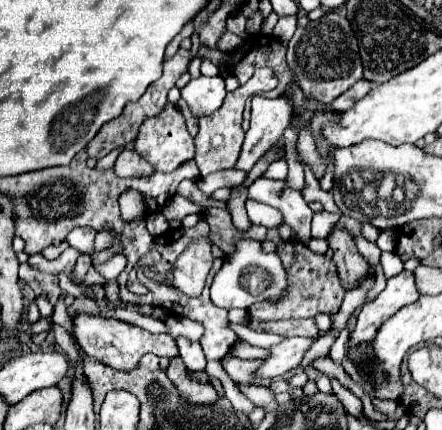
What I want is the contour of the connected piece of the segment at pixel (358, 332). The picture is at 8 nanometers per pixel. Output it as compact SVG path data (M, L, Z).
M402 271L394 277L390 277L386 289L372 303L366 303L362 307L362 311L358 313L356 327L348 339L348 349L358 347L360 343L372 341L372 337L376 335L376 329L388 317L392 317L392 313L414 303L418 297L420 297L420 293L414 283L414 273Z

